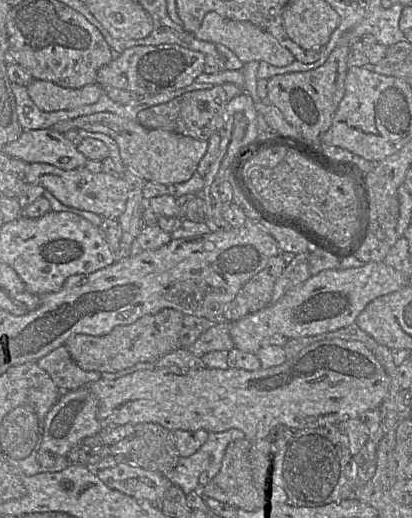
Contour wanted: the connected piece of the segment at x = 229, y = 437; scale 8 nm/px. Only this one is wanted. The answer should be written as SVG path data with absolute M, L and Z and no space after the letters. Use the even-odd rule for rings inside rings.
M239 429L209 433L207 441L194 454L188 457L180 456L176 467L165 476L179 486L185 496L193 490L200 490L200 475L207 472L209 481L212 480L221 468L227 446L243 438L245 434Z

